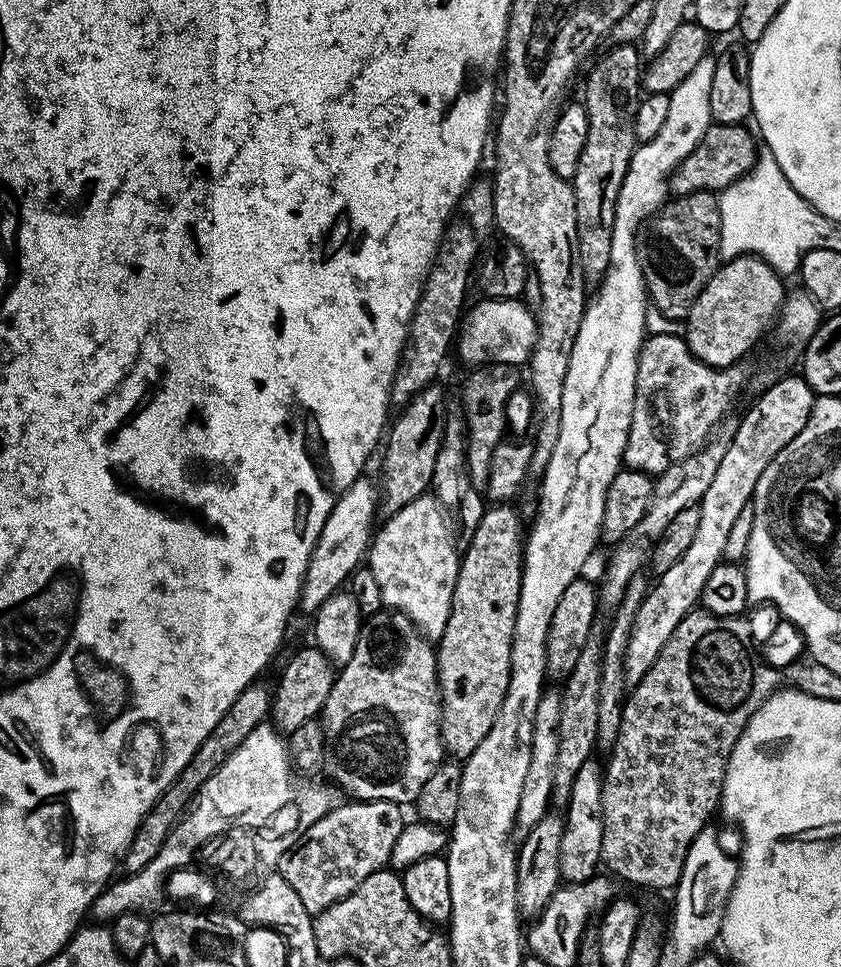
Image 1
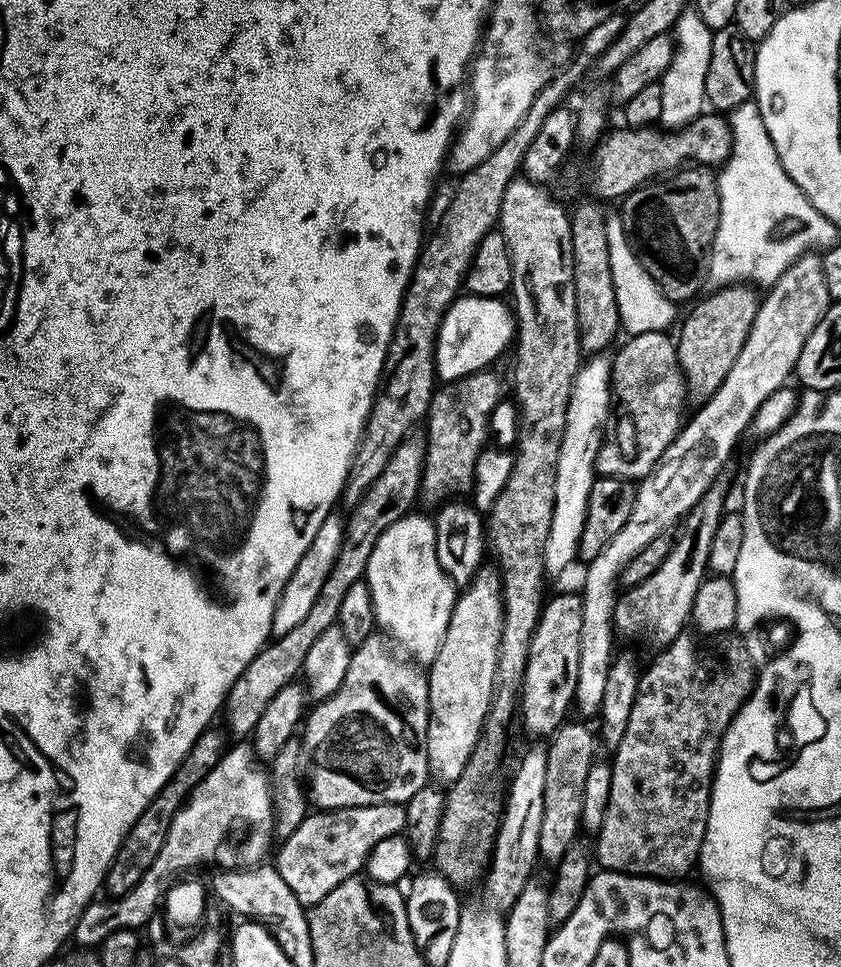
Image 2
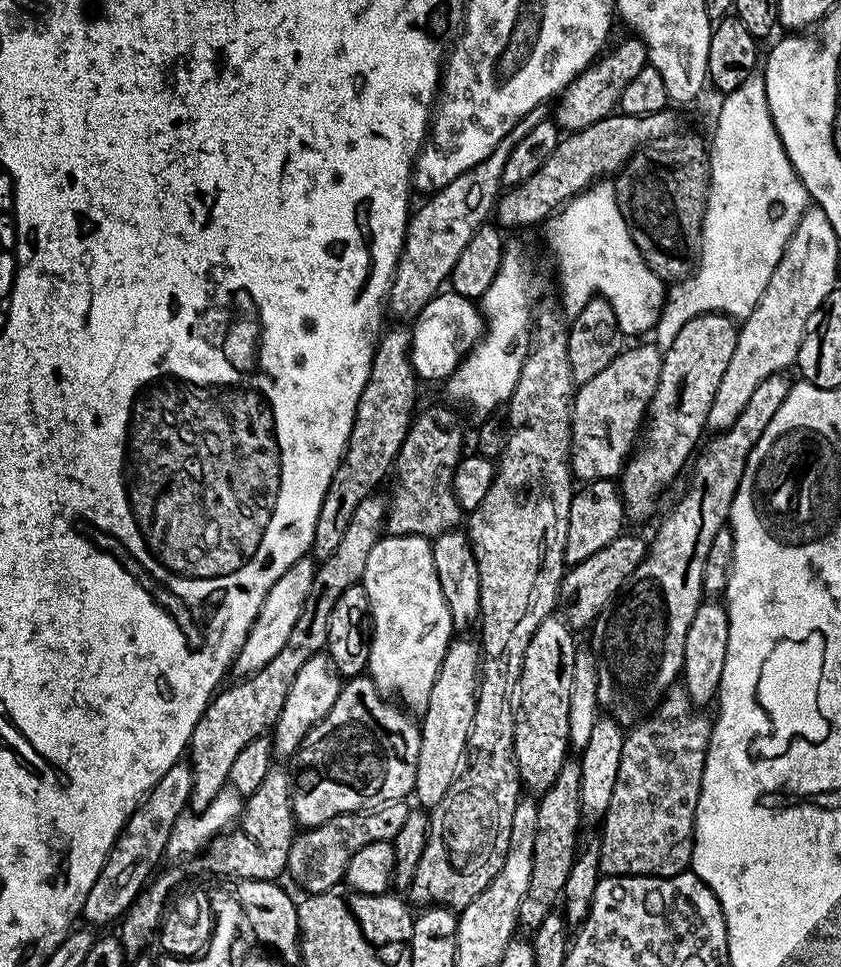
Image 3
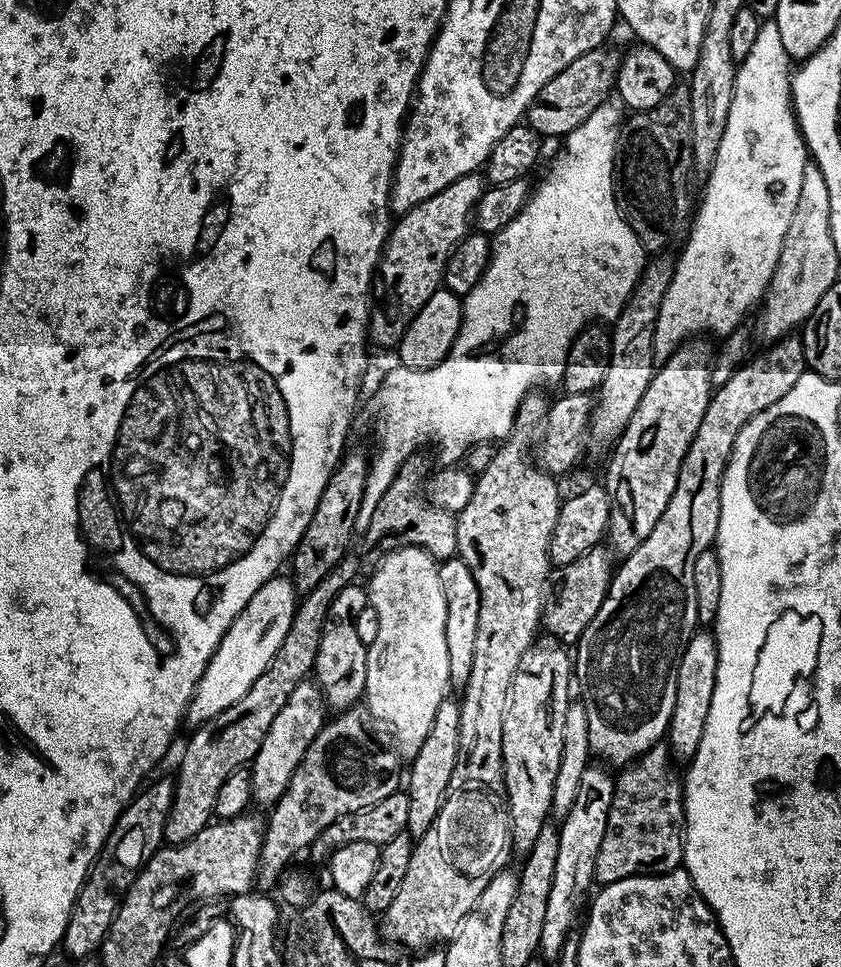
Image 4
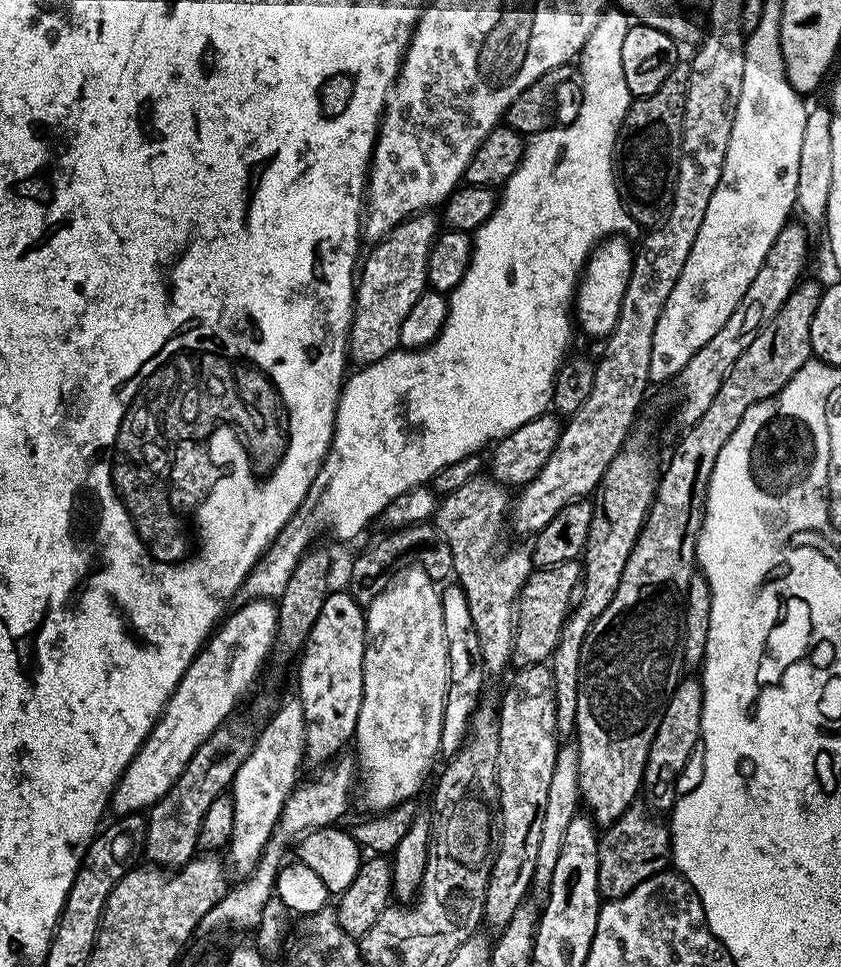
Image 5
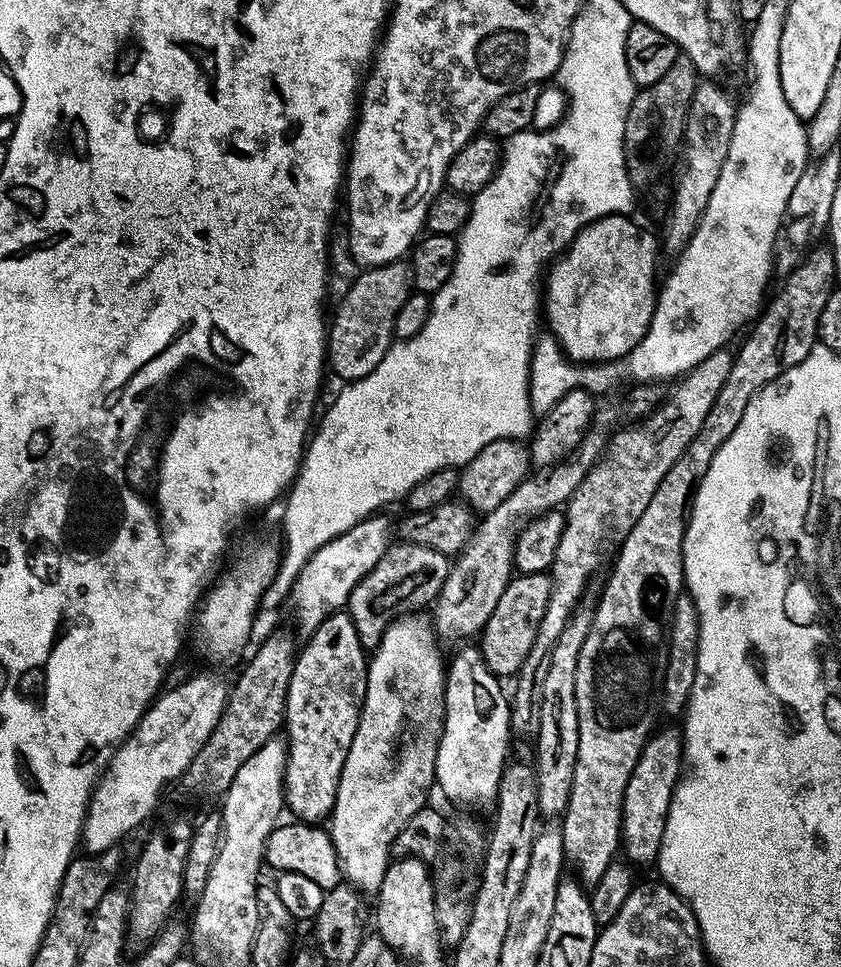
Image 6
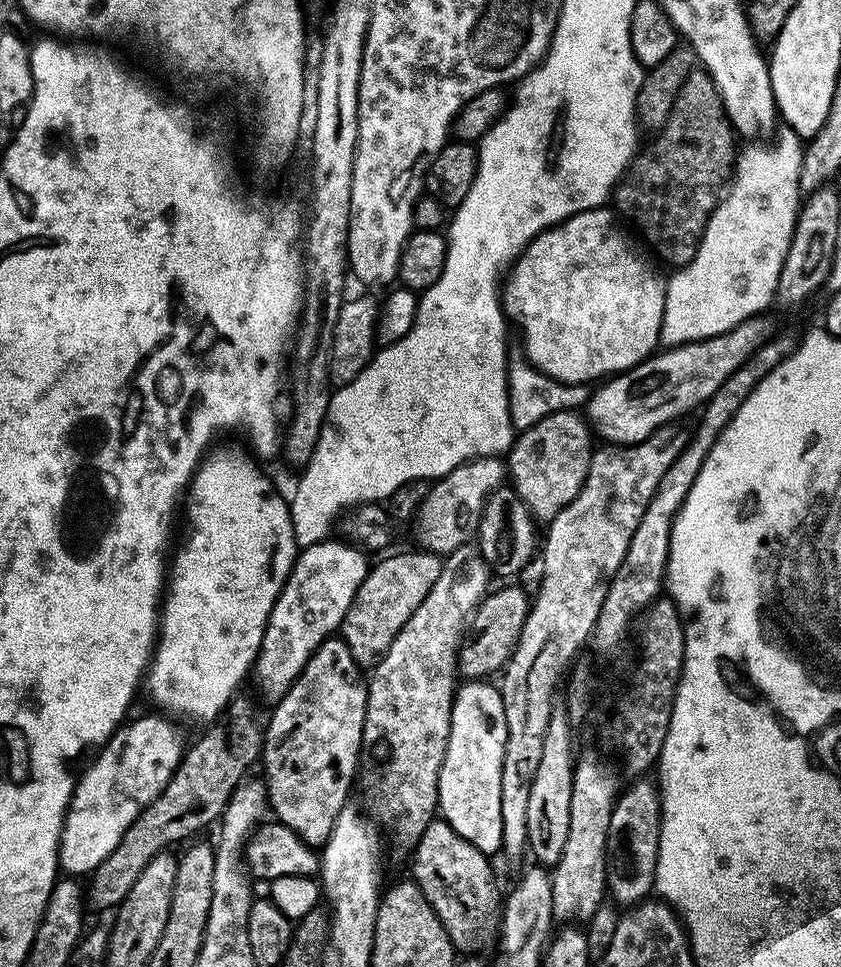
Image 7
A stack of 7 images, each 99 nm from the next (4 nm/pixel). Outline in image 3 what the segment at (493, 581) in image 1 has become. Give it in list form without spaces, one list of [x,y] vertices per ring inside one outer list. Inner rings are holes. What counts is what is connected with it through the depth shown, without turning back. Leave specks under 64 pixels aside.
[[[453,639],[442,658],[442,666],[430,690],[430,702],[419,721],[420,739],[416,750],[414,800],[425,810],[435,808],[455,782],[468,751],[468,735],[474,722],[476,687],[480,684],[480,646],[475,639]]]

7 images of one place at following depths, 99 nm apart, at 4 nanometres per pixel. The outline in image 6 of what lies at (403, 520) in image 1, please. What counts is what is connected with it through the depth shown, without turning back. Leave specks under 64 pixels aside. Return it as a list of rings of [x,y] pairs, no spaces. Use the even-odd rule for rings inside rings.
[[[409,614],[399,616],[386,630],[386,634],[382,634],[380,645],[371,653],[368,661],[366,698],[358,718],[358,730],[354,730],[354,742],[350,742],[350,750],[346,754],[346,762],[342,766],[342,778],[338,782],[338,794],[330,813],[330,821],[332,820],[330,835],[334,842],[334,850],[338,854],[338,862],[340,863],[343,879],[364,894],[374,894],[382,886],[382,877],[386,875],[390,857],[392,856],[394,838],[398,838],[398,834],[404,829],[406,822],[410,822],[410,818],[414,818],[414,814],[418,814],[426,807],[429,803],[428,791],[434,788],[436,784],[436,746],[444,723],[444,678],[446,675],[446,660],[440,657],[439,646],[441,647],[438,643],[437,634],[432,627],[431,619],[427,615]],[[408,719],[412,719],[416,723],[416,729],[413,732],[408,729]]]

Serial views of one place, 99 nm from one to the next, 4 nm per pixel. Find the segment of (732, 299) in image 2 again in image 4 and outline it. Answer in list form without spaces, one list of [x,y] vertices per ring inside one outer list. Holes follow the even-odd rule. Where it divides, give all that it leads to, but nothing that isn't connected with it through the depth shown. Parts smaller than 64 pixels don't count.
[[[707,339],[685,340],[664,364],[653,371],[650,386],[646,386],[646,394],[642,394],[642,402],[638,402],[638,410],[634,410],[630,422],[626,422],[626,430],[611,449],[612,457],[608,460],[608,469],[604,472],[602,483],[610,498],[606,540],[617,557],[630,555],[638,550],[638,546],[642,546],[642,542],[646,542],[646,538],[650,538],[650,530],[658,526],[658,518],[662,518],[666,506],[670,506],[670,498],[674,498],[674,486],[678,486],[678,474],[682,470],[686,450],[690,450],[690,442],[694,442],[694,434],[698,434],[702,414],[706,414],[706,406],[714,391],[714,348],[704,340]]]

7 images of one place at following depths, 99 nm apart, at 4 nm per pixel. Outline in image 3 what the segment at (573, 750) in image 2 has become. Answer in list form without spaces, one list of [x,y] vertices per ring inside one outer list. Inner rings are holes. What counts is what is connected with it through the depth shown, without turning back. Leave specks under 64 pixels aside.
[[[569,758],[564,761],[562,770],[558,770],[558,778],[554,778],[554,782],[550,782],[550,786],[538,796],[538,826],[534,834],[534,850],[532,851],[534,862],[530,865],[530,886],[526,886],[522,906],[518,906],[520,915],[518,924],[521,929],[535,930],[538,926],[542,926],[542,921],[550,913],[557,911],[561,903],[566,877],[570,874],[570,866],[574,866],[578,833],[581,831],[581,798],[580,761]]]

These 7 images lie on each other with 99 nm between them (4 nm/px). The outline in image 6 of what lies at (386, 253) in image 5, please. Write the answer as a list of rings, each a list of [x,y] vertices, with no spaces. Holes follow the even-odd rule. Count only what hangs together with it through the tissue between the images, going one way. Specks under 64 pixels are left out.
[[[395,260],[386,266],[365,268],[361,276],[349,286],[328,324],[327,367],[340,382],[351,382],[366,378],[382,358],[386,358],[388,347],[393,344],[396,331],[394,322],[398,310],[410,294],[410,268],[407,263]]]

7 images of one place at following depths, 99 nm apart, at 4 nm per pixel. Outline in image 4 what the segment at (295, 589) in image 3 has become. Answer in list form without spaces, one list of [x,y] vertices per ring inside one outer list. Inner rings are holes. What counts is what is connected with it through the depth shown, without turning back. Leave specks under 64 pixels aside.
[[[284,574],[273,576],[254,593],[226,630],[222,642],[214,650],[202,678],[196,684],[192,700],[188,703],[187,723],[199,726],[212,720],[222,714],[222,710],[234,706],[234,702],[238,702],[238,698],[242,698],[250,686],[254,686],[258,674],[262,674],[262,670],[270,666],[274,654],[278,654],[278,646],[282,646],[286,630],[290,630],[297,603],[296,585]]]

